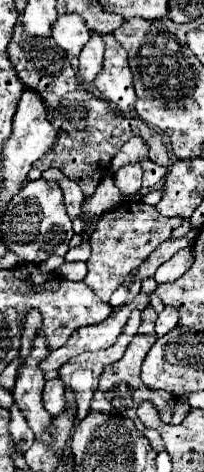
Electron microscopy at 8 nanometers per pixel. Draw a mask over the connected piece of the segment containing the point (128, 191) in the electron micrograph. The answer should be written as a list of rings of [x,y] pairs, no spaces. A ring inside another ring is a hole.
[[[127,165],[121,167],[115,175],[113,175],[115,185],[119,187],[119,191],[123,193],[125,199],[129,199],[131,195],[135,195],[141,189],[141,167],[139,165]]]

